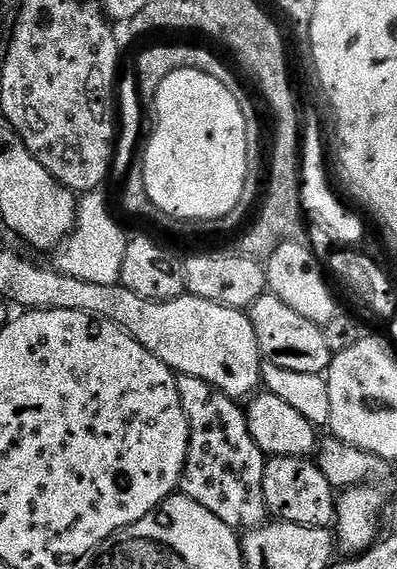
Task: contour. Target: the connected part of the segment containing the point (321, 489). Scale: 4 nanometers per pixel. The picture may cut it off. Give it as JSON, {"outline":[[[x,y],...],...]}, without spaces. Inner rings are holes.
{"outline":[[[307,457],[268,458],[265,465],[265,501],[276,520],[296,523],[302,527],[330,528],[337,518],[337,492],[329,485],[318,462]]]}

